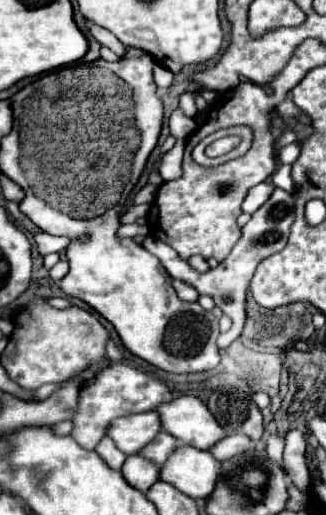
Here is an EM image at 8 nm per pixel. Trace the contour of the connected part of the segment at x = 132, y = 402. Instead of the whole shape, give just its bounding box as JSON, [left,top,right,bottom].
[71,362,173,450]

